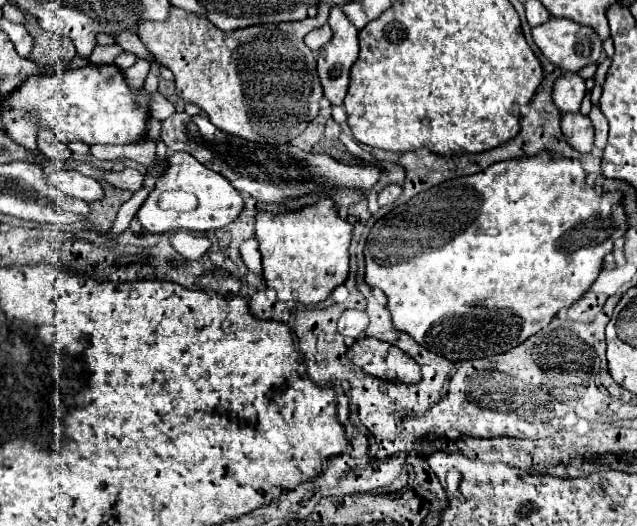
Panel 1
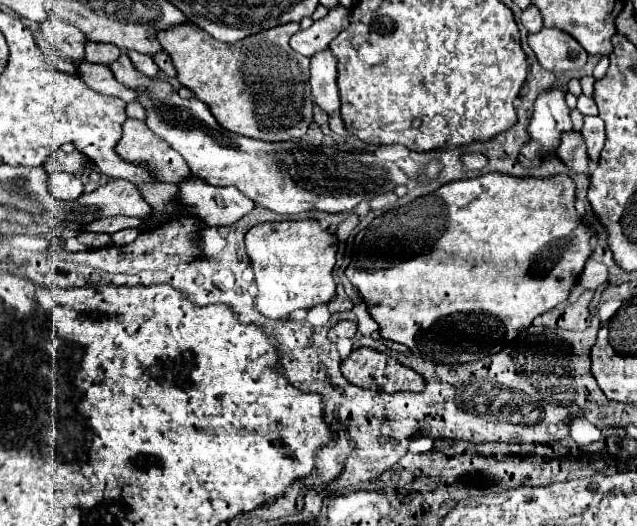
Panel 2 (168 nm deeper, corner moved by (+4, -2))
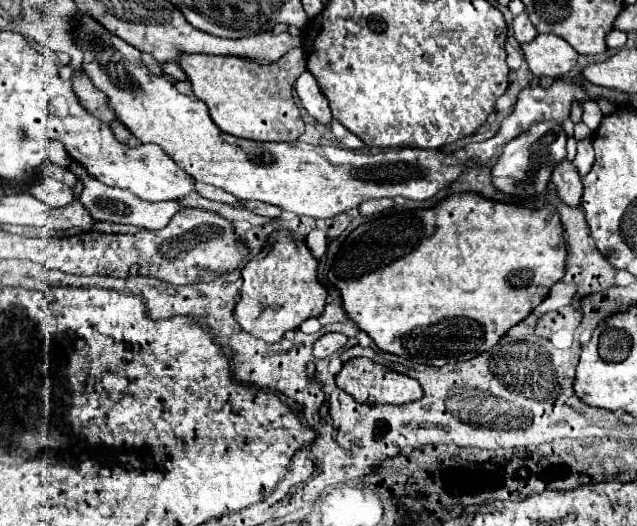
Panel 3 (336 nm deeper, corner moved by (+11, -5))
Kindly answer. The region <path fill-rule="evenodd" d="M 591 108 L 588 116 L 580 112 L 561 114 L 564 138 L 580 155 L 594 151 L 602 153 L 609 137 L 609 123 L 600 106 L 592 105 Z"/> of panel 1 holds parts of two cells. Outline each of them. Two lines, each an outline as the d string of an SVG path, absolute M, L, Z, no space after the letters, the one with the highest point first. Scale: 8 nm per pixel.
M592 105L591 108L592 110L588 114L588 117L595 132L594 148L596 153L600 154L606 148L609 137L609 123L606 120L606 116L603 115L602 110L600 110L599 105Z
M580 112L561 114L561 129L566 142L580 155L595 151L595 132L587 115Z

